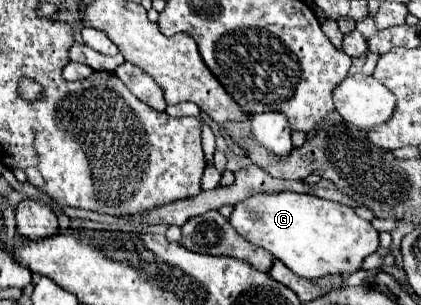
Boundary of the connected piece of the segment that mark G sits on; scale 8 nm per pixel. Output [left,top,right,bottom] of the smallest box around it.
[230,194,380,278]

